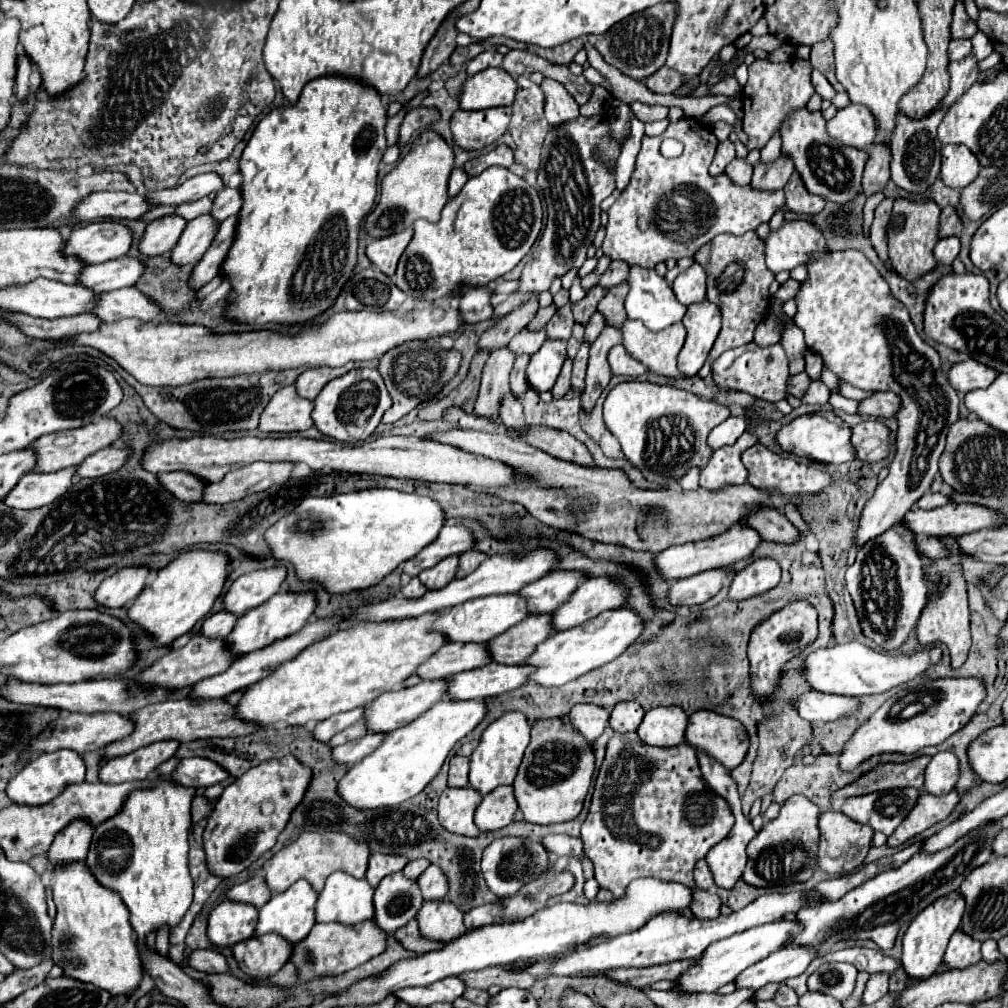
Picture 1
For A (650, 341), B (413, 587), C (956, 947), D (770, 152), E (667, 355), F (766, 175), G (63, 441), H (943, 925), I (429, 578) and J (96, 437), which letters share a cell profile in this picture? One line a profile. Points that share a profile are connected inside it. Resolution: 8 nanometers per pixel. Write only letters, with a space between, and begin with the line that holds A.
A E
B
C
D
F
G J
H
I

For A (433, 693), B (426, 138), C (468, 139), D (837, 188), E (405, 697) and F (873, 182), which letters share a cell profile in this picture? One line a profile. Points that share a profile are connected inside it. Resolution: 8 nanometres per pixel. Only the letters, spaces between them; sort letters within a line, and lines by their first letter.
A E
B
C
D
F

